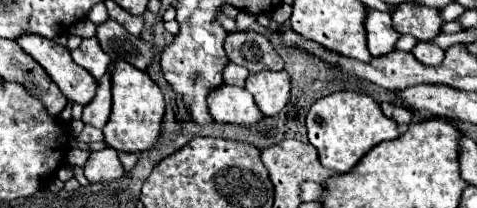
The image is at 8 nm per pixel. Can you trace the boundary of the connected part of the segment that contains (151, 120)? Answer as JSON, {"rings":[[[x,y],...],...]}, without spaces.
{"rings":[[[116,62],[114,74],[112,74],[112,114],[106,122],[104,140],[110,148],[116,152],[142,152],[150,150],[154,142],[162,134],[162,118],[166,112],[164,96],[160,88],[154,84],[154,80],[136,66],[130,66],[128,62]]]}

